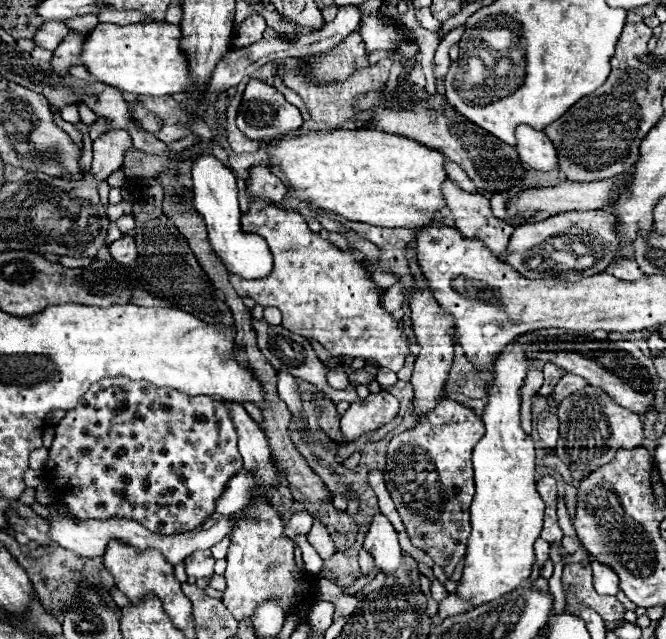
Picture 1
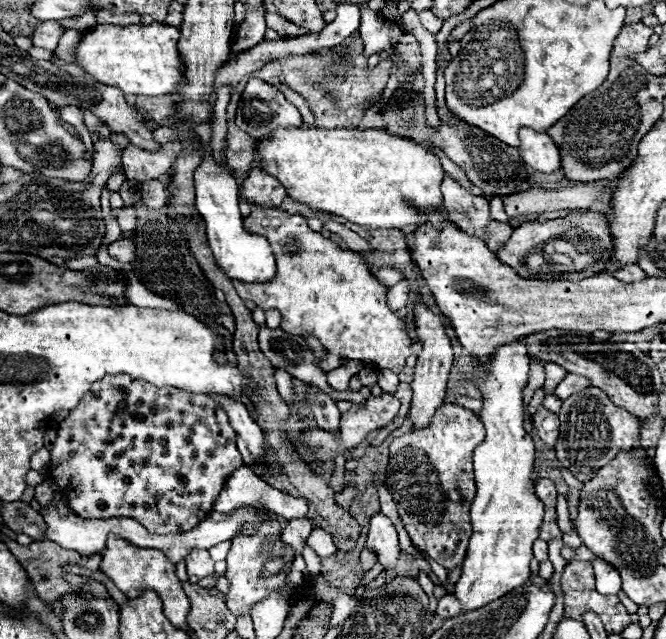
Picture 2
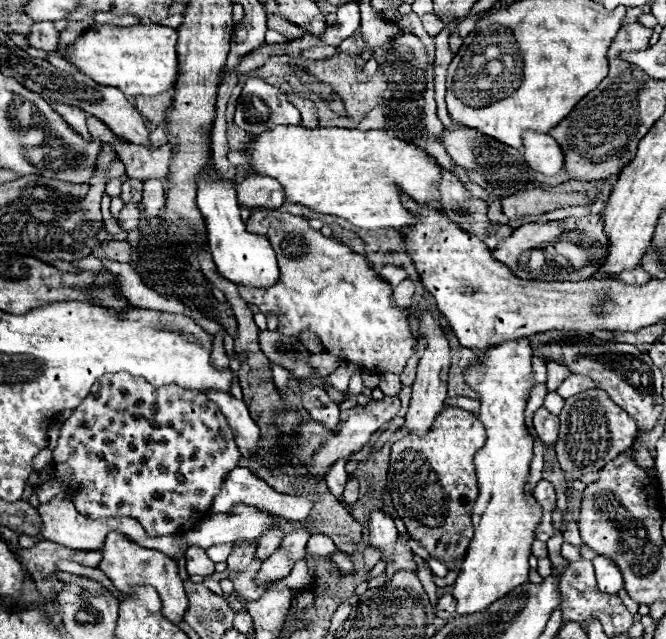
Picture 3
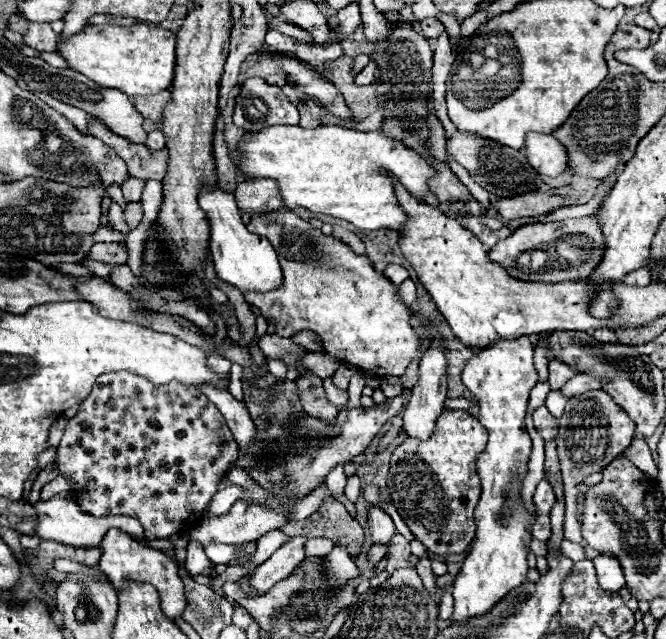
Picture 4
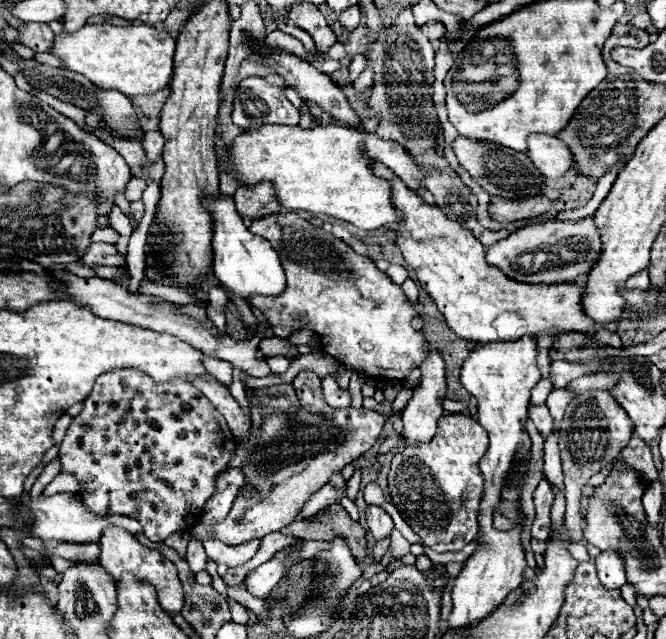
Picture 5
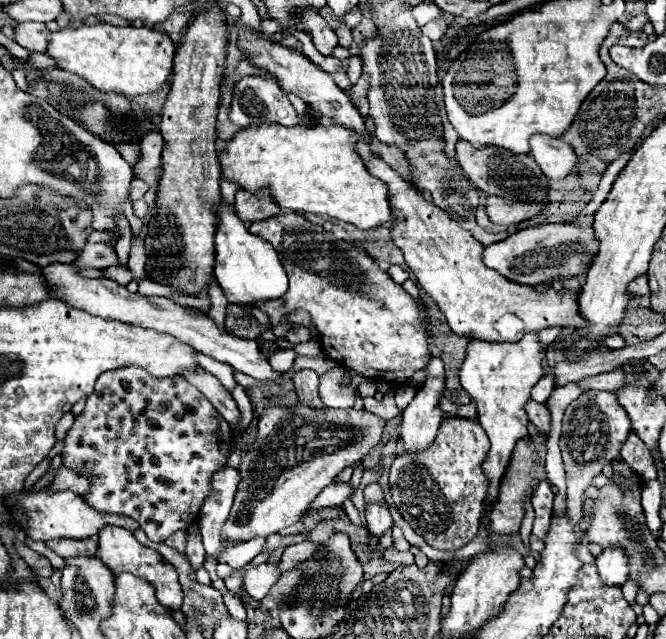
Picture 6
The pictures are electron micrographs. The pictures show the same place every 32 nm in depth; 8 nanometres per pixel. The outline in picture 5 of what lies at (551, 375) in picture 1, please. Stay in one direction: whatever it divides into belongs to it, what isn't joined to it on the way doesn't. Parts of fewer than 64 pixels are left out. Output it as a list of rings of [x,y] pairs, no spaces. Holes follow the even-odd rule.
[[[554,360],[550,364],[550,382],[552,388],[564,388],[572,378],[578,378],[582,374],[594,374],[600,368],[600,364],[590,364],[590,366],[582,366],[582,364],[570,364],[564,360]]]

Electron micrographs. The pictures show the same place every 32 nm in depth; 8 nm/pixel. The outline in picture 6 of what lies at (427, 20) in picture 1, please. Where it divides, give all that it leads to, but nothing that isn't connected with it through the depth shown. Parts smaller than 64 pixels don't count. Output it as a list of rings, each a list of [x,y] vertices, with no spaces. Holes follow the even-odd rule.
[[[438,18],[432,22],[428,22],[426,26],[422,26],[421,32],[422,34],[426,34],[428,38],[432,38],[432,40],[438,40],[438,38],[442,38],[442,34],[446,32],[446,22]]]

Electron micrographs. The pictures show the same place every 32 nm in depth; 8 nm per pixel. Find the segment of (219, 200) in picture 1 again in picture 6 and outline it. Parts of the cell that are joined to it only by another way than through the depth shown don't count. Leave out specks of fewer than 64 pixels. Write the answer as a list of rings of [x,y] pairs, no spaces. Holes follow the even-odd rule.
[[[226,202],[216,204],[216,216],[218,216],[218,228],[214,236],[214,250],[216,250],[214,276],[222,286],[228,302],[254,306],[256,300],[280,298],[288,290],[288,278],[276,250],[272,250],[268,242],[256,238],[246,230],[244,222],[234,212],[234,206]]]

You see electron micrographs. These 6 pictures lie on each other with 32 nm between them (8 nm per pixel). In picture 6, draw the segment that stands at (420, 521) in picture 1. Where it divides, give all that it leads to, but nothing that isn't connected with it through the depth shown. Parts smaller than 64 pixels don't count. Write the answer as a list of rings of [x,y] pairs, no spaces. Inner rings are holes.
[[[444,418],[432,446],[422,452],[404,452],[394,458],[390,468],[392,500],[402,518],[432,548],[458,550],[478,534],[488,486],[482,460],[488,450],[488,436],[478,422],[468,418]]]

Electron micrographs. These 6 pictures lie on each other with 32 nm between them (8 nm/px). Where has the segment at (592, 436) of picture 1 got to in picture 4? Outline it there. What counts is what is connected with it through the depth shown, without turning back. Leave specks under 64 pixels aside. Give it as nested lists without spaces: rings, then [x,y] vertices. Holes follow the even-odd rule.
[[[588,390],[584,394],[568,398],[564,414],[560,418],[560,434],[558,434],[558,458],[562,466],[564,492],[566,492],[566,516],[564,516],[564,538],[580,544],[580,520],[576,518],[576,484],[582,482],[588,474],[600,472],[614,458],[618,458],[632,442],[636,432],[636,424],[628,418],[624,410],[604,392],[604,390]]]

